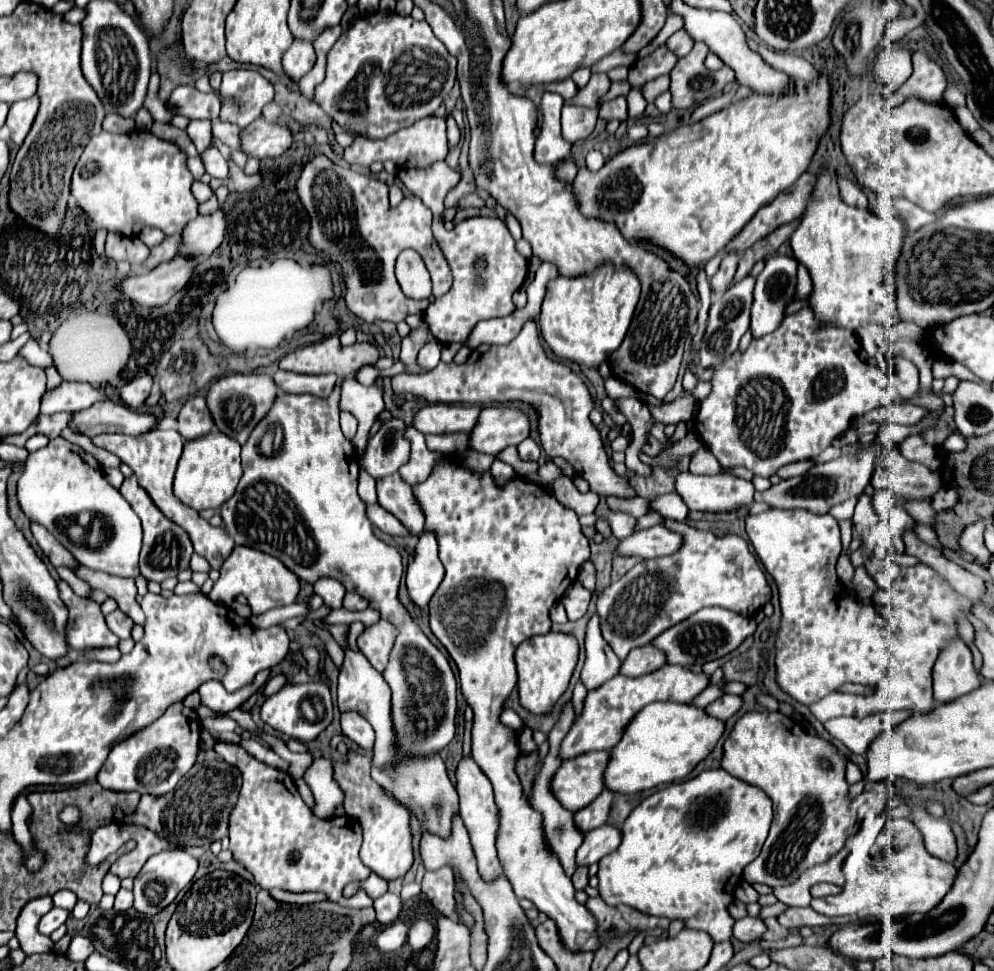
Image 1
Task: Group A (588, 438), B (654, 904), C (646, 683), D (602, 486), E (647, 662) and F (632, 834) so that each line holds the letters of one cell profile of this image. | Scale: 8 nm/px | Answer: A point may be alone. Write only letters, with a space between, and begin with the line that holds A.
A D
B F
C
E

